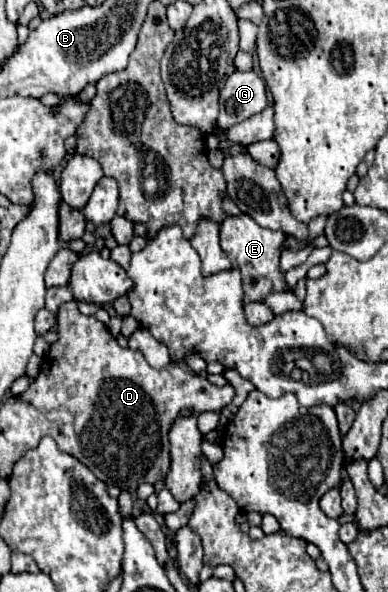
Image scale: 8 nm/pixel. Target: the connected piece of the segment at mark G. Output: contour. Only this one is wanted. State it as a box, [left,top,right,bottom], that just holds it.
[218,71,268,131]

